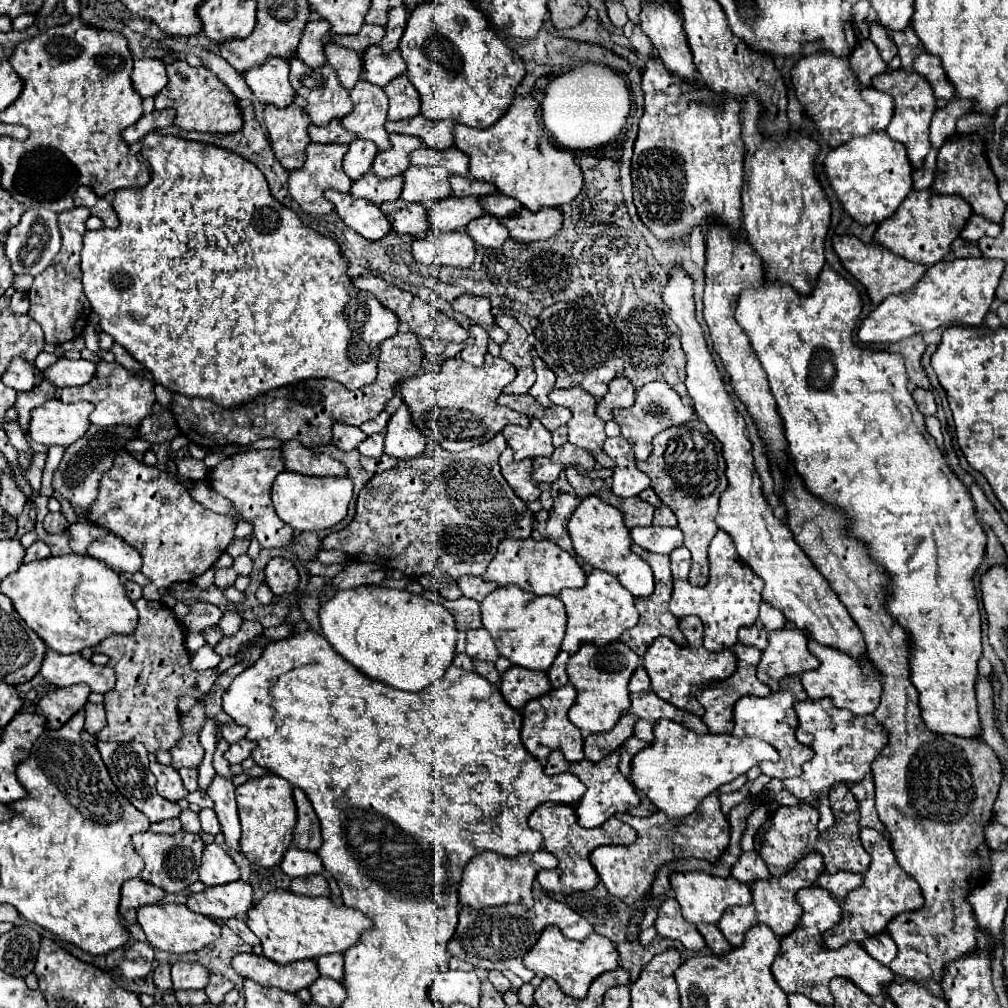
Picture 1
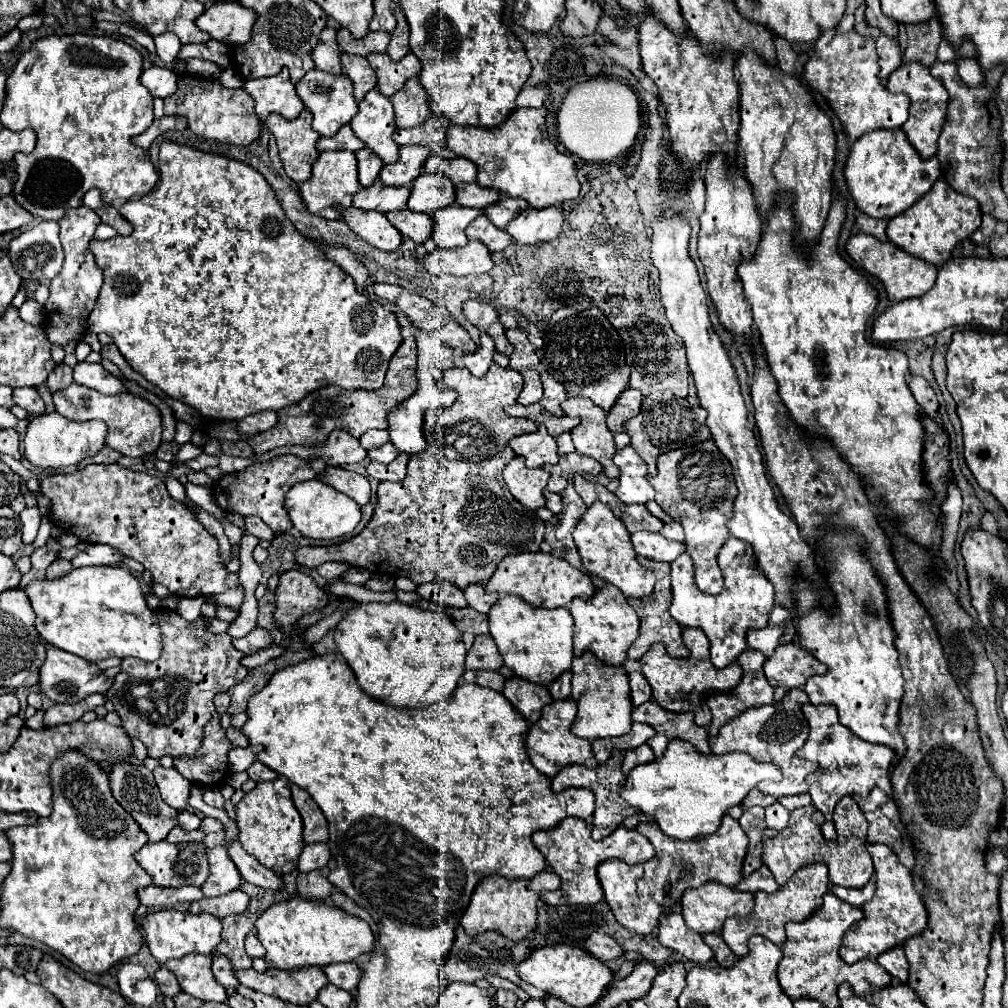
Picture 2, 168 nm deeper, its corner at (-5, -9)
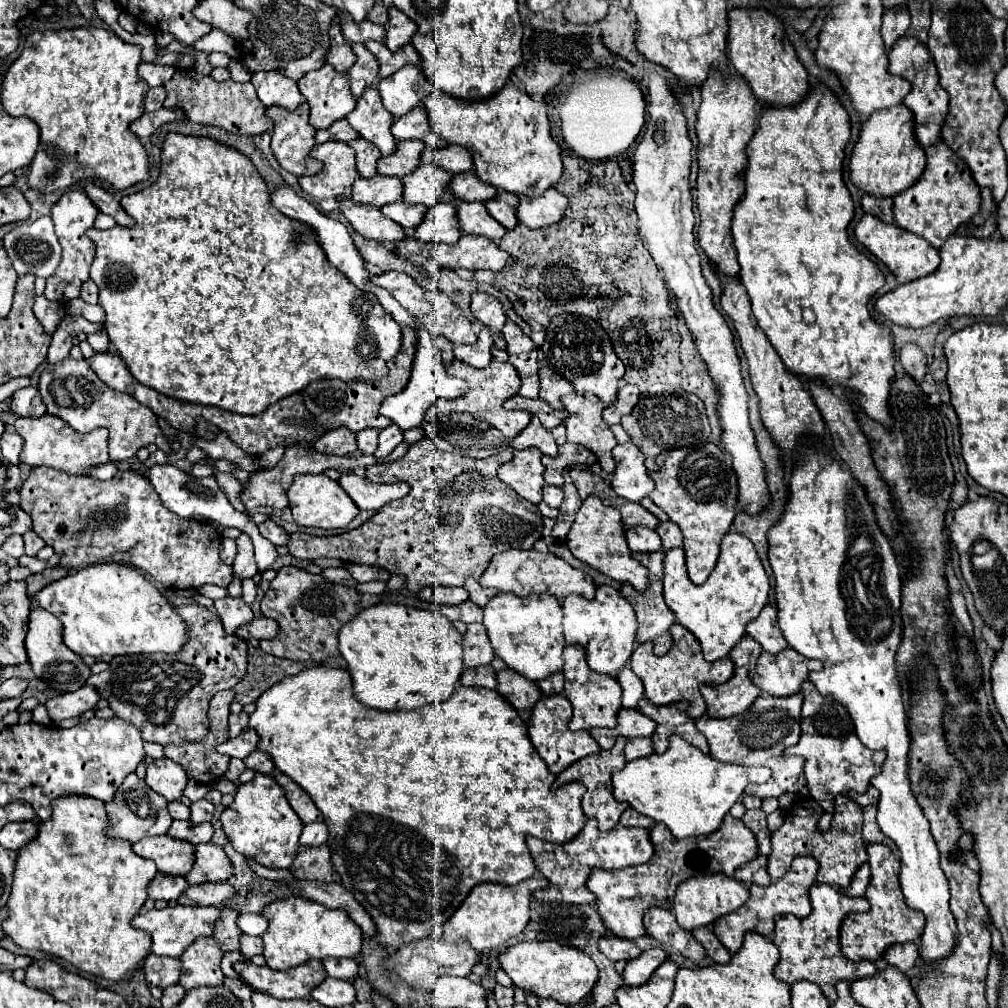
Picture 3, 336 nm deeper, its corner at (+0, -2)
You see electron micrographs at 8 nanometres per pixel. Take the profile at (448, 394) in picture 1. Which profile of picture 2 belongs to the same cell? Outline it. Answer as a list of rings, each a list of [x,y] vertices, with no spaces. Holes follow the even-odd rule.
[[[493,364],[485,376],[475,378],[467,368],[451,368],[445,370],[445,384],[457,390],[459,396],[451,408],[429,410],[425,414],[423,434],[427,444],[443,450],[447,458],[481,462],[503,452],[511,438],[521,436],[523,432],[535,432],[535,422],[527,418],[511,418],[503,412],[503,408],[515,404],[521,394],[523,376],[519,372]]]

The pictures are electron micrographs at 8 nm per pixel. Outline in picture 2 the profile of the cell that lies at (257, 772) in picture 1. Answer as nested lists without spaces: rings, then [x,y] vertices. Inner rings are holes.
[[[257,760],[255,764],[251,764],[251,768],[247,770],[247,774],[249,774],[249,778],[255,780],[255,782],[261,782],[261,780],[275,780],[275,778],[277,778],[277,774],[275,774],[271,768],[267,768],[265,764],[261,764],[259,760]]]

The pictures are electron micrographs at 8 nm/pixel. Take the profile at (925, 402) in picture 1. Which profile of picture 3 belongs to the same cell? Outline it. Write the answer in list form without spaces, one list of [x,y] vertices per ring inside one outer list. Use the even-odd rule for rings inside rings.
[[[906,345],[900,351],[900,365],[906,375],[910,375],[918,385],[922,385],[922,381],[928,373],[928,367],[926,367],[926,355],[920,351],[920,347]]]

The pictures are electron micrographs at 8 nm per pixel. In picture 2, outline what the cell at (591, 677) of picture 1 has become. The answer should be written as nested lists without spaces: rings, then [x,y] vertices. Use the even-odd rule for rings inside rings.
[[[583,652],[583,656],[573,658],[573,680],[571,680],[571,698],[577,702],[577,718],[571,726],[571,732],[579,738],[595,740],[595,738],[611,738],[623,736],[631,730],[631,694],[629,680],[623,666],[607,666],[597,660],[591,652]]]

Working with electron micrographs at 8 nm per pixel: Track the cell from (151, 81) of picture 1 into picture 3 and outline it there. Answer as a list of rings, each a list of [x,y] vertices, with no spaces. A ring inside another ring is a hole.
[[[140,63],[138,65],[138,75],[148,83],[148,87],[158,87],[164,85],[166,81],[172,79],[174,67],[170,65],[156,65],[156,63]]]

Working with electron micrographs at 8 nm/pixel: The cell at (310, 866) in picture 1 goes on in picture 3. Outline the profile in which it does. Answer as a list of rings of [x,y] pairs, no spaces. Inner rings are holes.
[[[310,823],[304,825],[302,835],[300,835],[300,845],[302,847],[320,847],[328,841],[328,829],[324,823]]]

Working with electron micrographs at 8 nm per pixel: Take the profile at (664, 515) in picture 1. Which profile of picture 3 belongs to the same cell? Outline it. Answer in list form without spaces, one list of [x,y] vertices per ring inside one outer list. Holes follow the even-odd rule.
[[[664,521],[656,527],[658,535],[662,537],[662,545],[664,549],[672,549],[672,547],[682,547],[682,533],[680,527],[672,521]]]

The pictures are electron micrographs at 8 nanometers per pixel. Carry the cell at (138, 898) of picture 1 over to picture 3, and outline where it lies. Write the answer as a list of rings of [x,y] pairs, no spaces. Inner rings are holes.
[[[156,875],[150,885],[148,885],[148,897],[158,901],[176,901],[186,889],[188,881],[184,877],[166,877],[166,875]]]

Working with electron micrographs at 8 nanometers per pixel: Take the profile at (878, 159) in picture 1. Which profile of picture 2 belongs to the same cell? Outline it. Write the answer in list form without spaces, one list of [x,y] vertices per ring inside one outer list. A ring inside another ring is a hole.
[[[895,128],[895,132],[871,132],[853,142],[847,164],[845,180],[855,204],[873,218],[893,218],[913,206],[935,180],[941,176],[939,160],[923,160],[919,152],[909,144],[905,132]]]

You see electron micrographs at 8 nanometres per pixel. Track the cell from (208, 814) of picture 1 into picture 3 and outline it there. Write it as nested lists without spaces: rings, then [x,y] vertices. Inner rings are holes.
[[[206,799],[192,803],[190,809],[192,809],[192,817],[190,817],[190,821],[194,821],[194,823],[212,821],[212,817],[214,817],[214,805],[212,805],[210,801],[206,801]]]

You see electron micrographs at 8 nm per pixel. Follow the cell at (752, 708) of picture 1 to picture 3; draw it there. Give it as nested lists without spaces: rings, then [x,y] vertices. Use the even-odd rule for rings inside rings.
[[[762,693],[746,713],[728,719],[710,719],[702,717],[696,721],[700,733],[708,739],[710,755],[722,763],[736,765],[764,765],[772,771],[772,779],[764,785],[758,785],[758,791],[752,795],[758,797],[780,797],[782,793],[798,793],[804,785],[804,759],[788,755],[784,749],[792,747],[800,739],[800,709],[802,695],[794,693],[790,697],[770,697]]]

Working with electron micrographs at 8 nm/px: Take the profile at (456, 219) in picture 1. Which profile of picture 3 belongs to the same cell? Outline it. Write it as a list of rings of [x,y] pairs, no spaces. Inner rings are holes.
[[[438,203],[428,209],[424,221],[414,231],[424,243],[456,243],[462,233],[456,217],[456,203]]]

